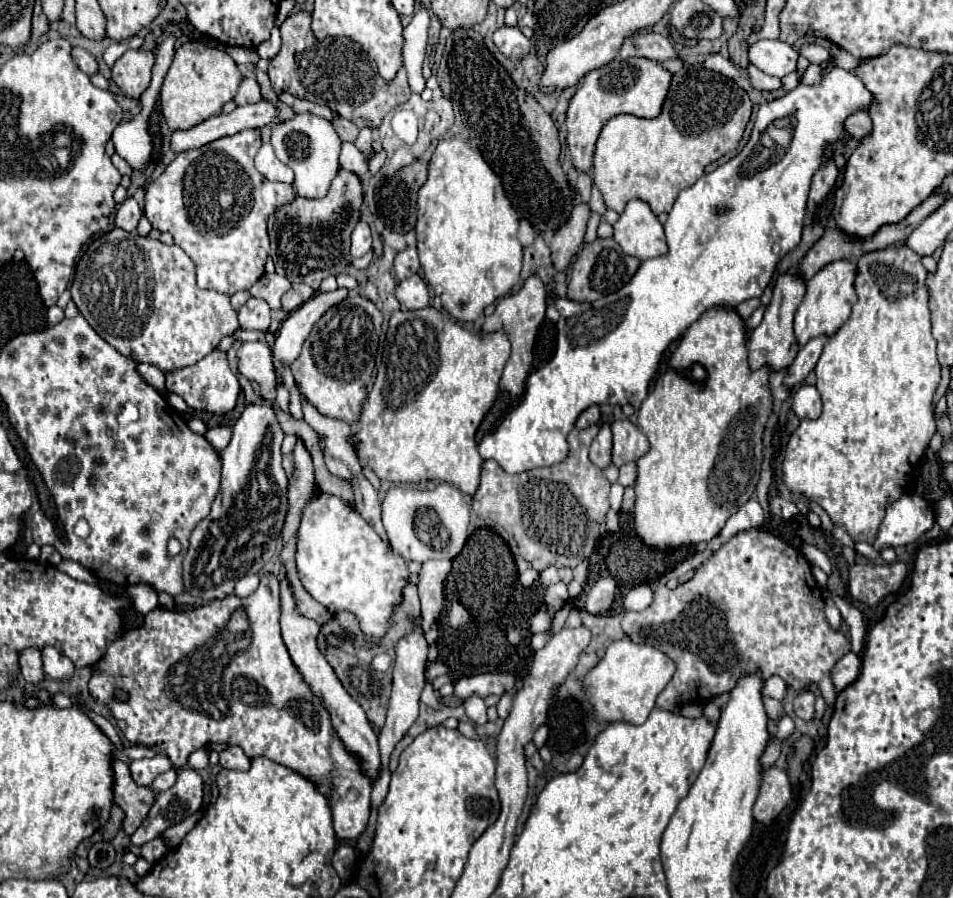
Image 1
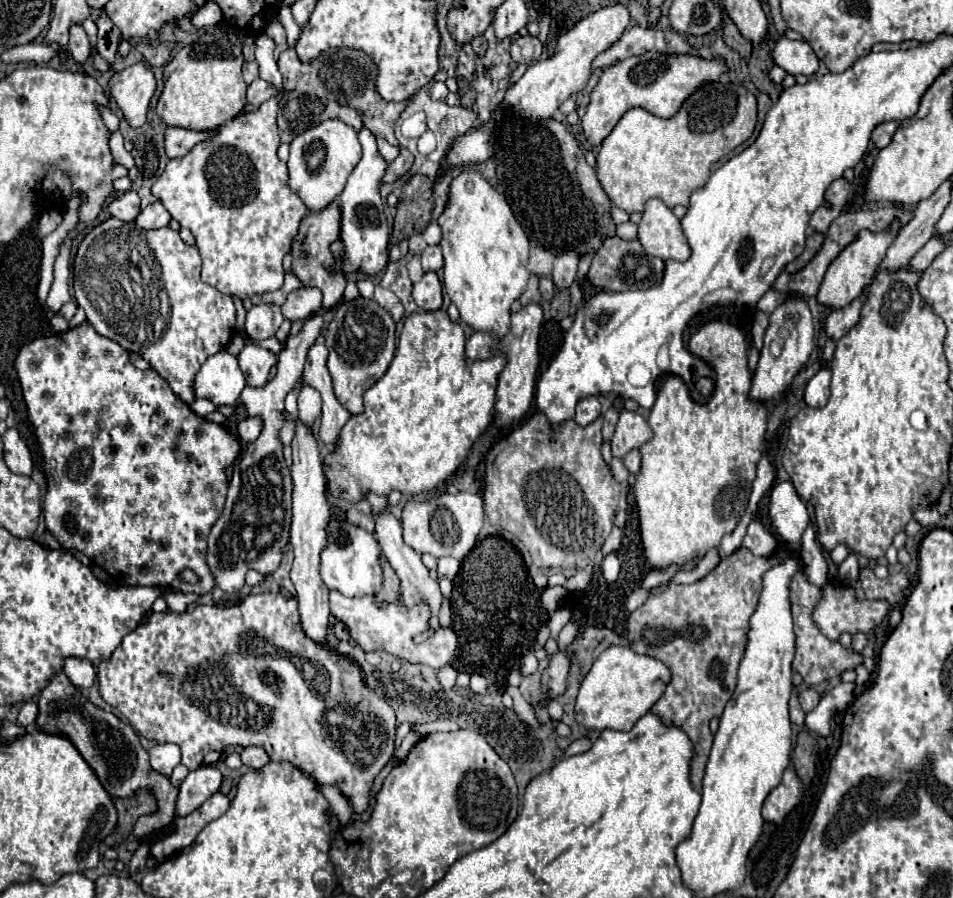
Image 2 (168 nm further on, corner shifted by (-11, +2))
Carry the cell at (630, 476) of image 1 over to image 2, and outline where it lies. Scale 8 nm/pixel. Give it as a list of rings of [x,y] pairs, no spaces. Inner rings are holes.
[[[636,449],[630,451],[622,461],[624,461],[626,469],[628,469],[632,475],[638,475],[638,471],[640,471],[640,453],[638,453]]]

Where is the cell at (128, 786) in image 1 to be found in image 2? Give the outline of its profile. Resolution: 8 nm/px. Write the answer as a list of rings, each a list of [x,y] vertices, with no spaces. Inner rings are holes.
[[[60,671],[56,673],[50,683],[42,689],[38,699],[38,719],[36,725],[44,733],[54,735],[66,735],[80,755],[86,759],[86,763],[94,769],[100,783],[112,797],[134,797],[140,789],[152,789],[152,795],[156,799],[156,811],[149,815],[141,816],[132,831],[138,839],[150,837],[154,831],[160,831],[168,827],[174,819],[174,803],[176,803],[176,787],[170,783],[166,775],[156,773],[148,763],[148,751],[140,745],[138,735],[134,729],[126,723],[122,723],[114,713],[102,711],[90,699],[86,699],[78,687],[70,683],[70,679]]]

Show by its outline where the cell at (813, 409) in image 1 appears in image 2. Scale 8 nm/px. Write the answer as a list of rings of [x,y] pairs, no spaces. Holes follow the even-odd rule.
[[[820,369],[806,385],[804,401],[808,407],[824,407],[830,397],[830,369]]]

